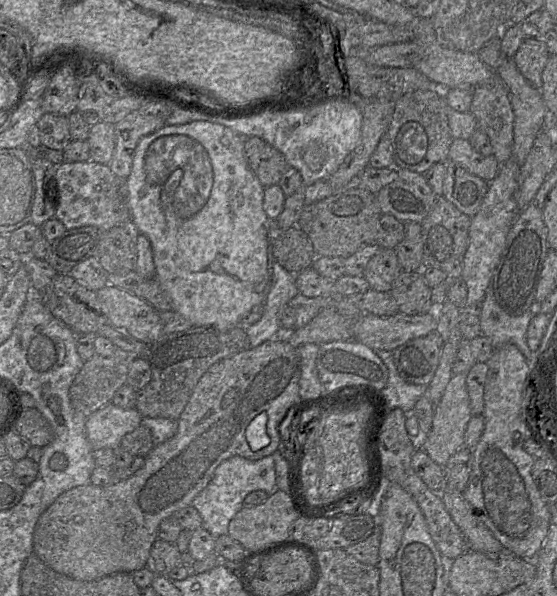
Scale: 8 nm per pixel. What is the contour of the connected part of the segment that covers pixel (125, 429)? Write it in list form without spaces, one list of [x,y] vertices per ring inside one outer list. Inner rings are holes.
[[[109,403],[86,419],[85,431],[93,450],[114,449],[122,438],[141,425],[142,415],[134,409],[123,409]]]

